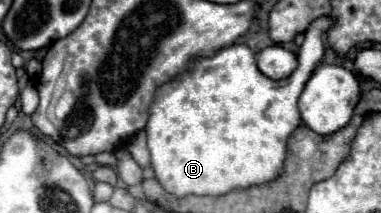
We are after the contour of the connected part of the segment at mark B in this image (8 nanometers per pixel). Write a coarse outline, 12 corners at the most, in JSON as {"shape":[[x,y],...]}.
{"shape":[[310,24],[286,80],[244,44],[160,86],[146,136],[174,196],[274,182],[324,60]]}

